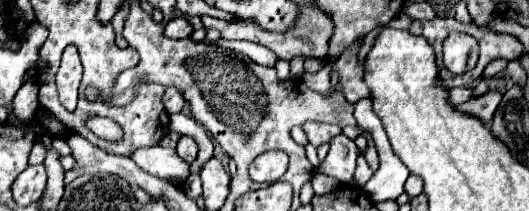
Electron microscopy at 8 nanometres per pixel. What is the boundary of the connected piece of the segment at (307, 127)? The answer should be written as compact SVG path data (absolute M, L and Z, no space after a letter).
M308 122L302 126L302 130L306 132L310 144L314 144L316 148L328 140L332 140L336 134L340 134L340 126L330 126L330 124L316 124L316 122Z

